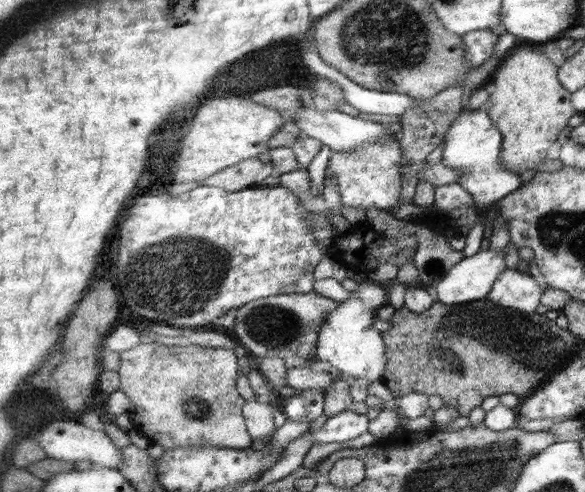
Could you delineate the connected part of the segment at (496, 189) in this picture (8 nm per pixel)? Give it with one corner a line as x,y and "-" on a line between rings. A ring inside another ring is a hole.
481,110
459,112
459,117
455,117
455,121
449,125
444,138
442,139
442,163
463,172
462,182
458,185
461,185
461,188
465,189
465,192
469,193
476,201
479,215
485,215
486,210
491,208
493,203
521,188
520,175
503,171
502,167
497,164
500,160
503,137
488,117
487,112

